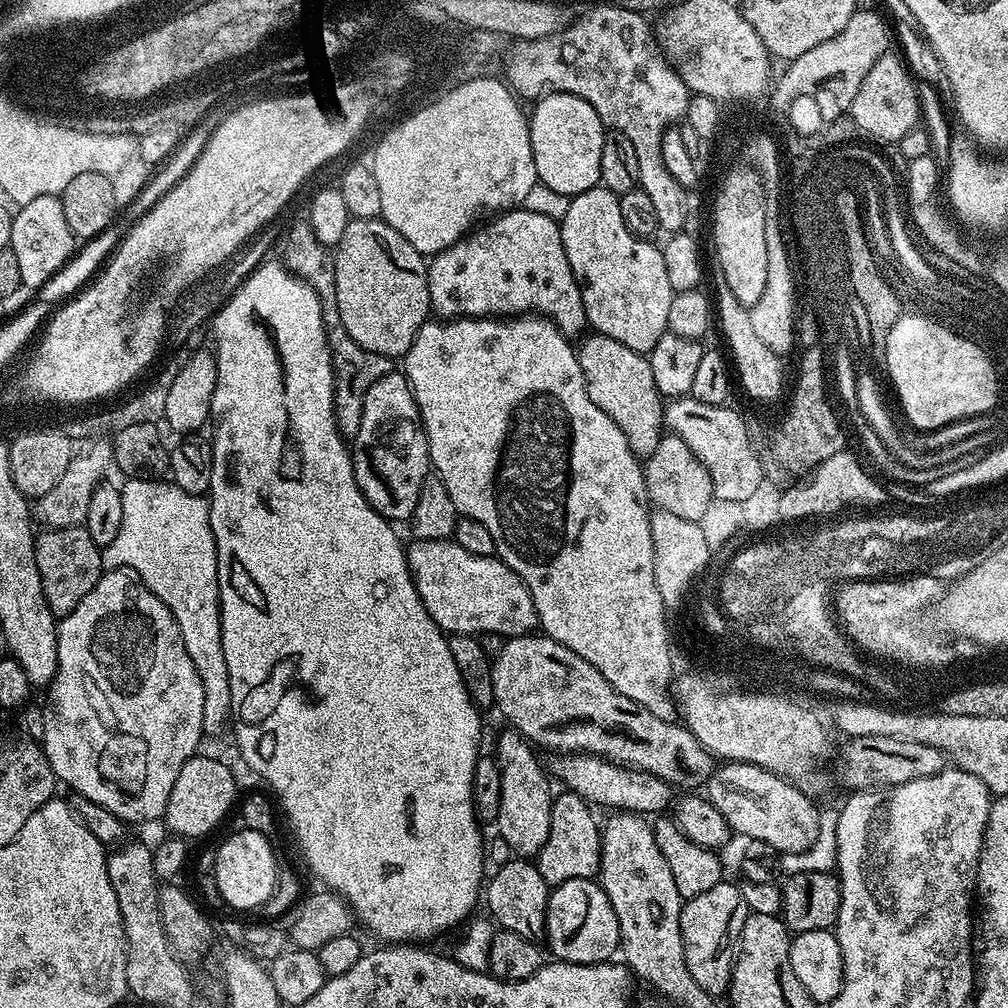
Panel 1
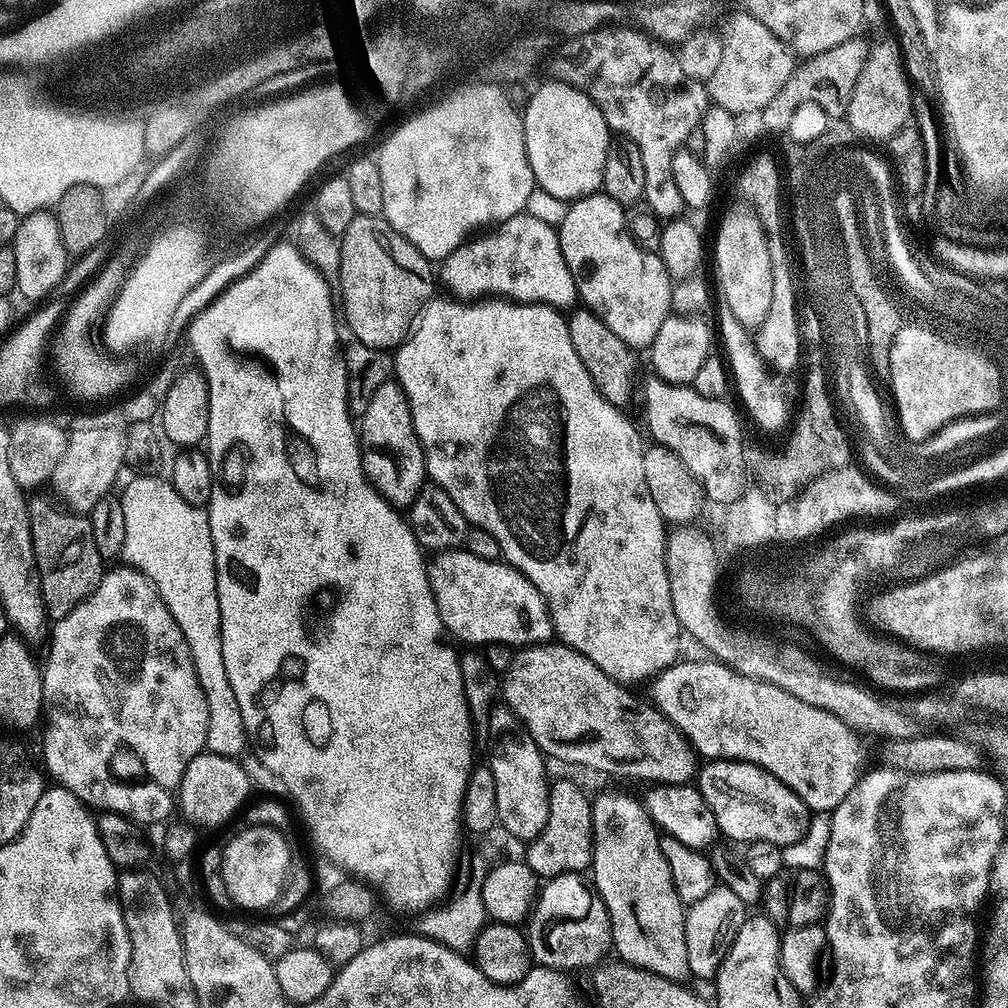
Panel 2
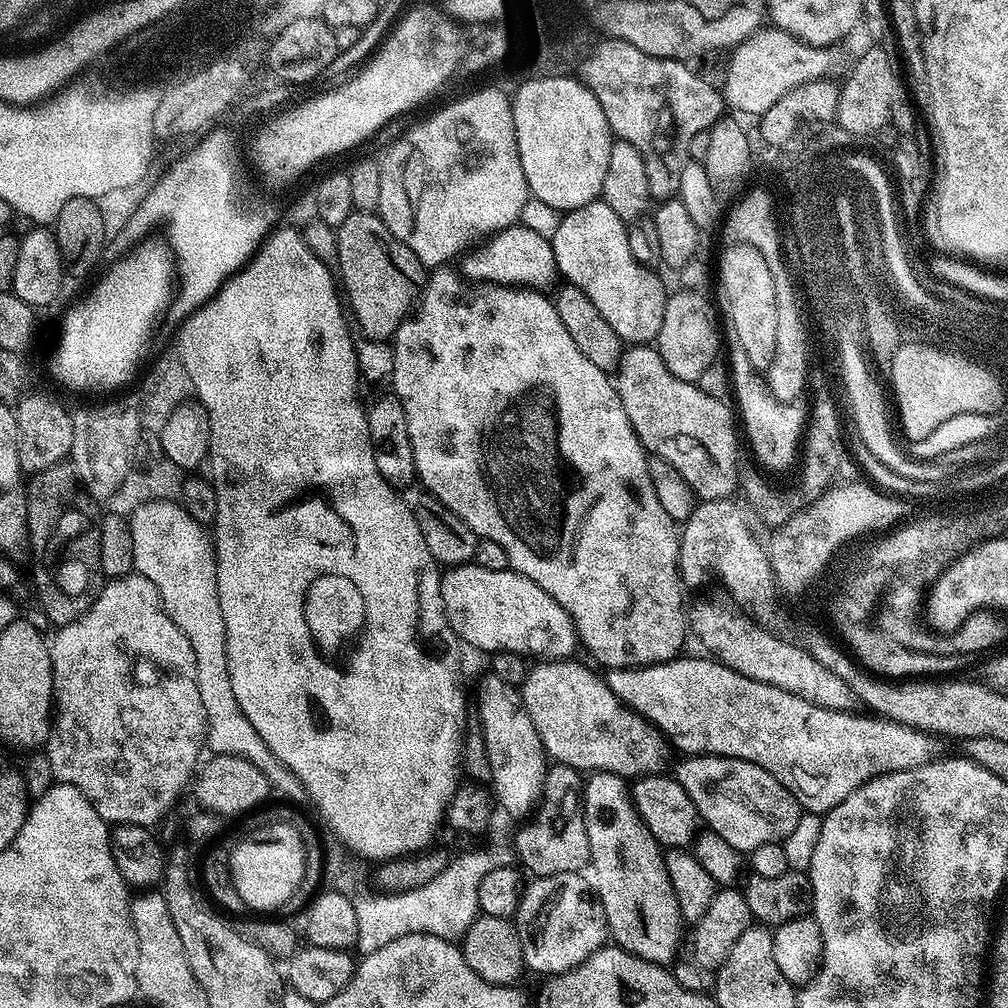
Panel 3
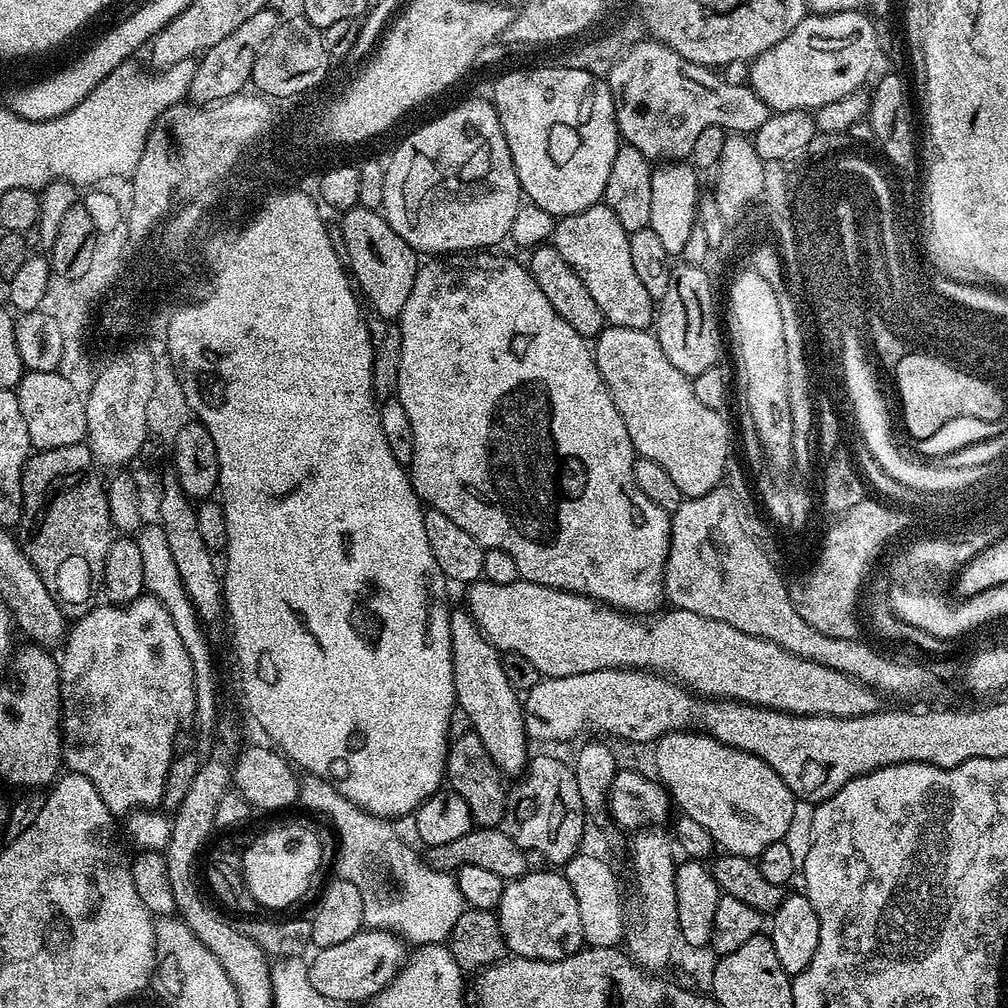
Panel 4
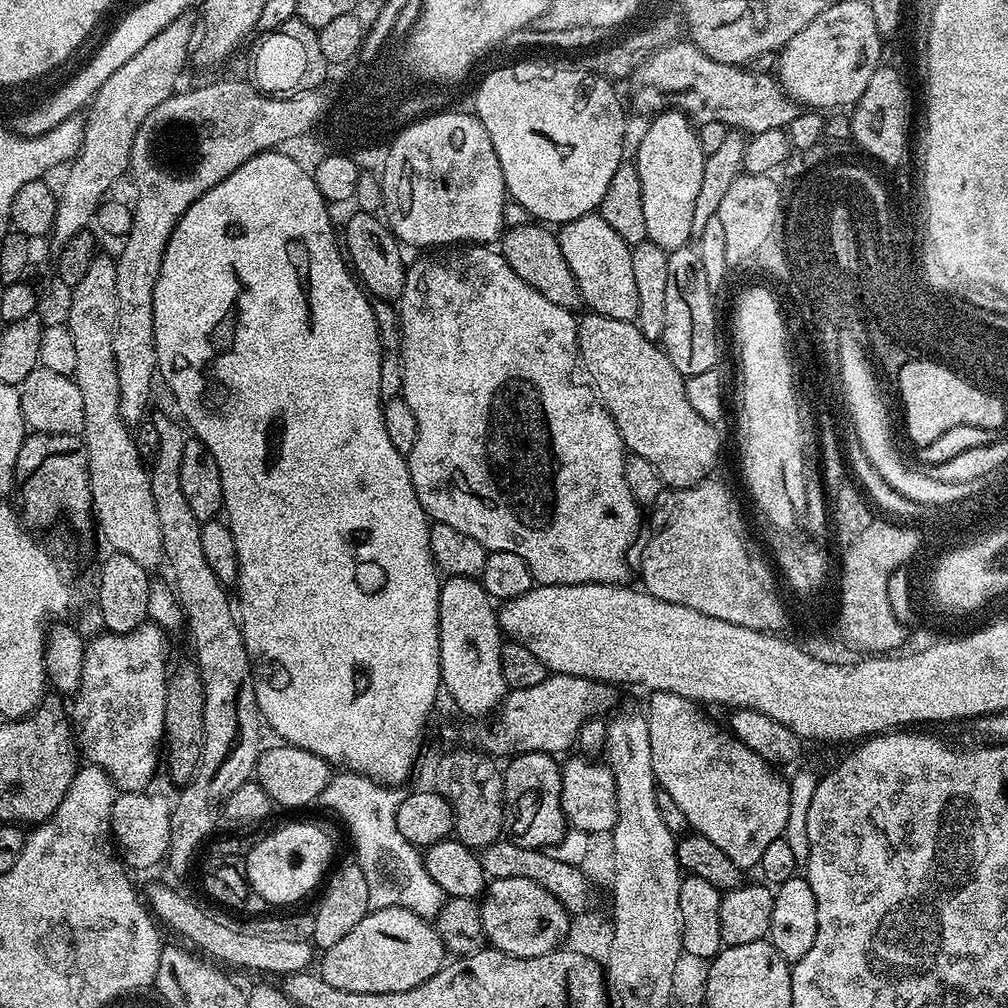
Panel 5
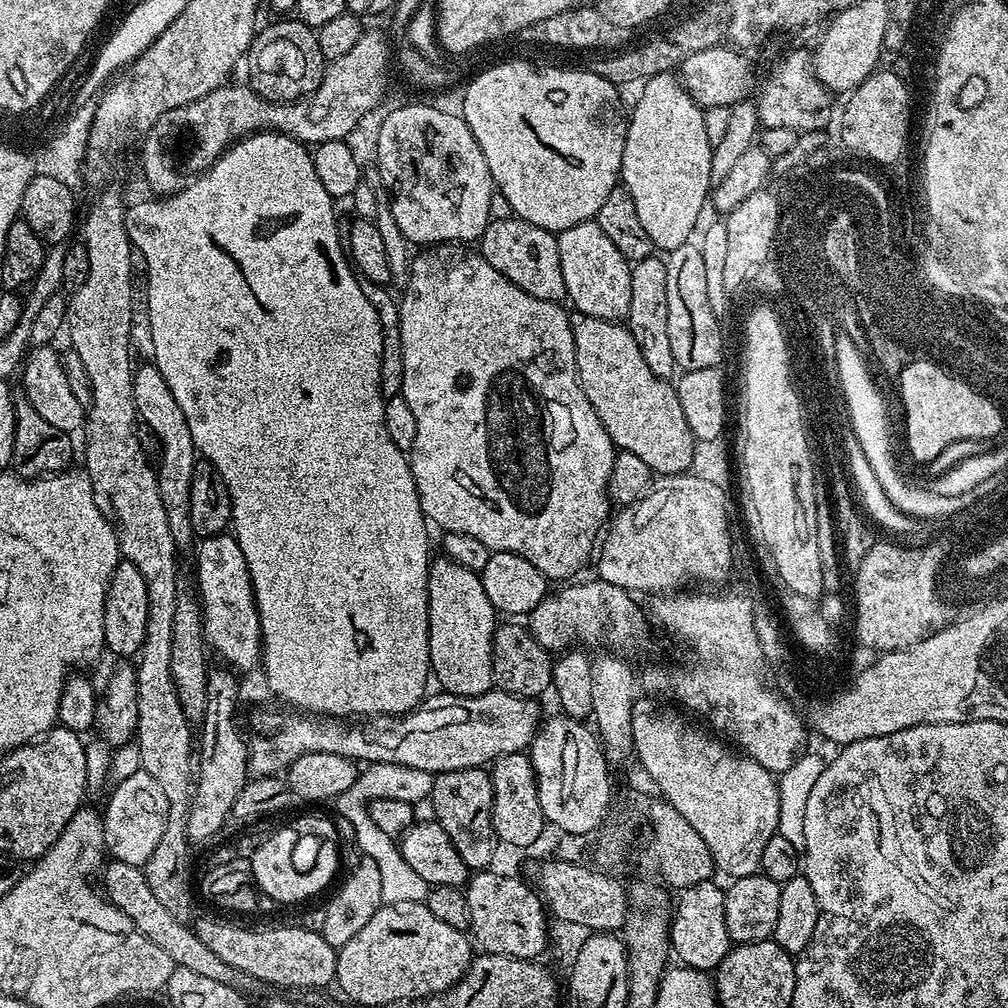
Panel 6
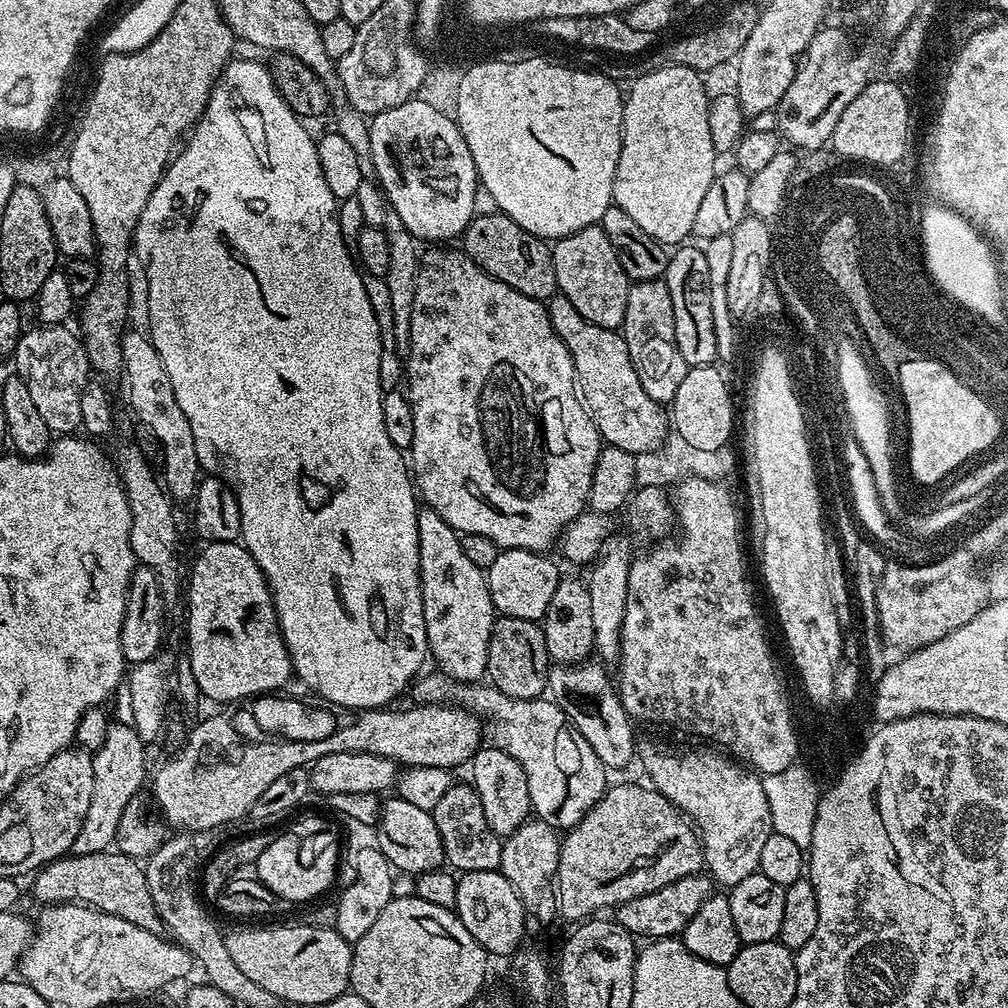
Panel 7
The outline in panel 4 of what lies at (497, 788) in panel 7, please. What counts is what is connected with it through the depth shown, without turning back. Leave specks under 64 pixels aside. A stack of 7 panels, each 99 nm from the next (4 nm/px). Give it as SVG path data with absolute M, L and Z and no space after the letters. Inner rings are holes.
M533 755L518 782L507 789L502 827L506 835L525 853L537 852L549 860L549 865L564 866L580 852L586 825L586 811L575 782L573 765L563 764L556 756Z

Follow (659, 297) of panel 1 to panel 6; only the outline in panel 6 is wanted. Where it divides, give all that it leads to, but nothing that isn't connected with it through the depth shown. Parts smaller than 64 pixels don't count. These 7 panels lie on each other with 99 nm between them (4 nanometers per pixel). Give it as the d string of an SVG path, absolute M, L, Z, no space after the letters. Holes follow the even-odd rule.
M595 219L578 222L578 226L570 226L556 237L558 254L562 258L562 278L566 278L566 297L572 300L572 308L577 312L602 318L603 320L623 321L630 310L630 262L614 247L614 242L606 238L602 226L596 224Z

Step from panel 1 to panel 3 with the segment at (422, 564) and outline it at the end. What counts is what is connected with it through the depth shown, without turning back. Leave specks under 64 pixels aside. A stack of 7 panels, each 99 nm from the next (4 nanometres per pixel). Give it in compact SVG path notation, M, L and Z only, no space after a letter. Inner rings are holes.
M475 562L470 564L458 564L449 567L441 575L440 589L442 590L442 602L444 613L448 619L448 625L457 637L465 645L472 648L481 648L485 654L493 652L513 652L525 658L540 656L541 661L567 660L578 648L576 627L570 618L570 614L542 586L530 582L530 578L520 575L511 570L482 570Z

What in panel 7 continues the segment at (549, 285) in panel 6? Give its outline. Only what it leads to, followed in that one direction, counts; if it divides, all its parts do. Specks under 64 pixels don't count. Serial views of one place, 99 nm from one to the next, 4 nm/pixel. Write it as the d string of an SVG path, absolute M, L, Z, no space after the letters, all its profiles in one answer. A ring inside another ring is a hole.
M501 211L489 216L473 216L462 237L462 250L483 272L526 294L526 298L547 302L557 295L551 247L539 236L530 234L530 230L522 230L518 222Z

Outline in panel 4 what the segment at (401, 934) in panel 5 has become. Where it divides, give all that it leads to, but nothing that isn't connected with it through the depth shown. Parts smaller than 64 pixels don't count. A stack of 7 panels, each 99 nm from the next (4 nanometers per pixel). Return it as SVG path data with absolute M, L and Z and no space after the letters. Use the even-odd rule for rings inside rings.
M368 928L354 934L339 946L319 949L312 964L307 965L312 988L318 990L330 1002L336 1000L371 1001L385 986L396 977L406 959L406 944L394 932L382 928Z

